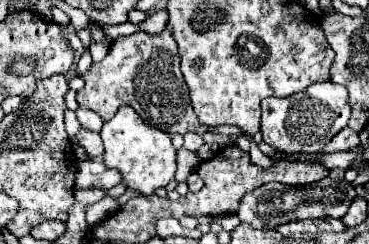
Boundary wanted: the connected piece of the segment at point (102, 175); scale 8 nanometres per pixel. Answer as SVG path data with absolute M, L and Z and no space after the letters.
M101 158L95 160L85 160L79 164L77 170L77 178L75 178L75 188L113 188L117 184L121 184L121 174L119 170L109 170Z

